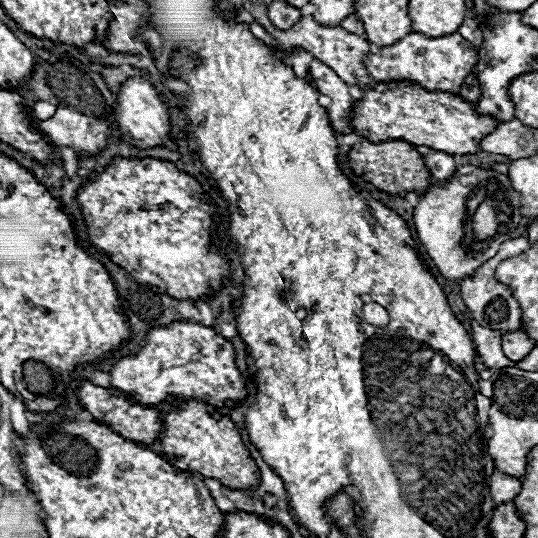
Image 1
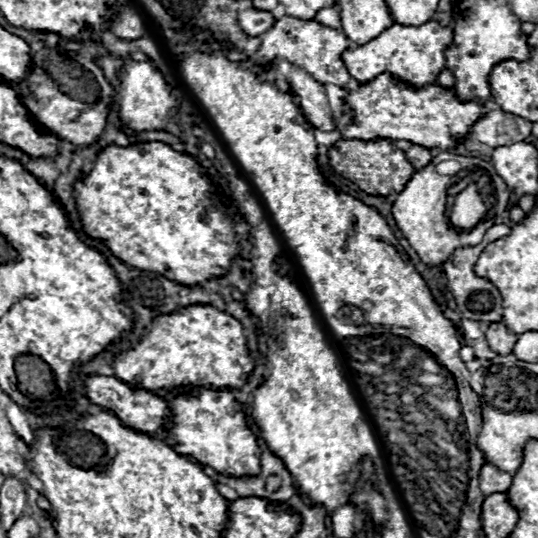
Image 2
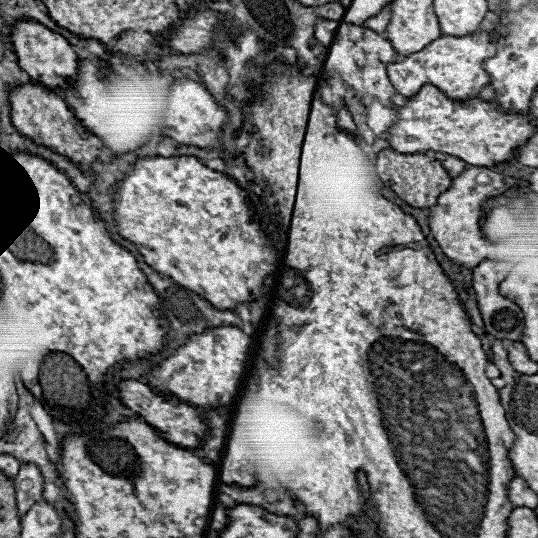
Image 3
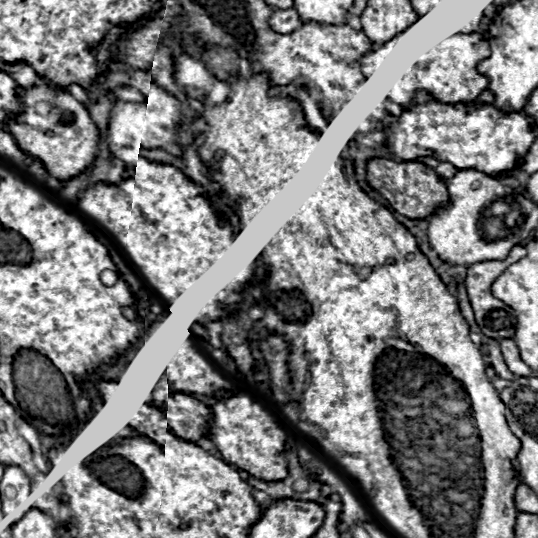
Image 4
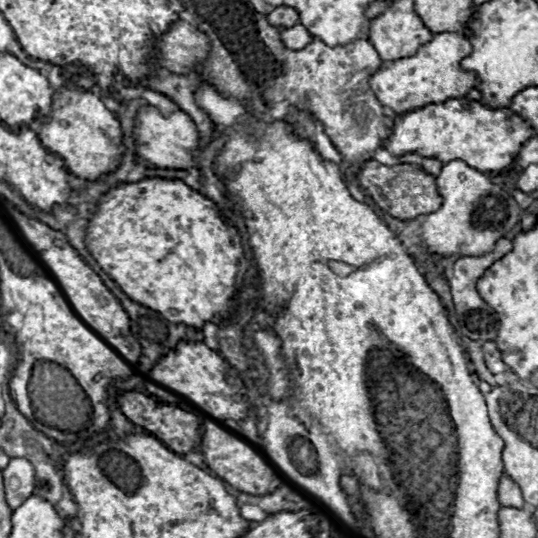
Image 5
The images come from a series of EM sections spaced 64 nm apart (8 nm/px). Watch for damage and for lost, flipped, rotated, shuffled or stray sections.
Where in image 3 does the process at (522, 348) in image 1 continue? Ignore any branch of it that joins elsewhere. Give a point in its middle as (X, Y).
(517, 353)

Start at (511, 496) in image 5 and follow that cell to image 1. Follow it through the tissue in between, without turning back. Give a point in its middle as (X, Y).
(505, 490)

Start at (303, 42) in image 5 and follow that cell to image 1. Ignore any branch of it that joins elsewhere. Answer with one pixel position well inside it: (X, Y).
(283, 17)

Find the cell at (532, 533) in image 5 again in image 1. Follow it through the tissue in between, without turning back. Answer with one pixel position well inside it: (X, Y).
(508, 529)

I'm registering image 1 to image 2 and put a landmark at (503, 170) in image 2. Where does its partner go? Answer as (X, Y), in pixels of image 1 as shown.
(521, 181)

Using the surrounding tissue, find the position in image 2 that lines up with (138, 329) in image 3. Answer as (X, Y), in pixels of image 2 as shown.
(109, 326)

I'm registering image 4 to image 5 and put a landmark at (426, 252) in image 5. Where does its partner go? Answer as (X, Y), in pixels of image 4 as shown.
(439, 254)

